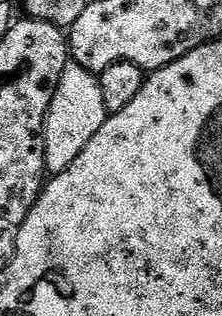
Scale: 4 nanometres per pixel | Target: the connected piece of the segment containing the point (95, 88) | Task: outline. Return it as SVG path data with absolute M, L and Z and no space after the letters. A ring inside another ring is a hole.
M69 61L58 80L54 100L48 106L48 118L44 121L44 165L49 171L59 172L70 168L74 160L94 140L98 128L108 119L108 109L102 100L102 88L97 75Z

